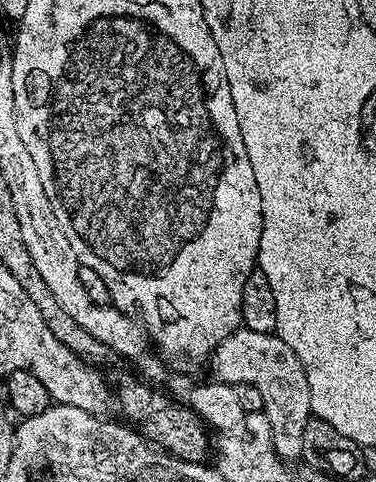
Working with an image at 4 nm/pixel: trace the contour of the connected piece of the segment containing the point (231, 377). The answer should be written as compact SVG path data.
M246 329L234 331L217 347L209 363L215 370L214 378L220 383L244 383L251 385L261 393L264 402L263 415L269 421L275 452L280 459L292 461L299 454L304 454L303 438L305 425L313 417L309 381L297 353L281 341L278 333L253 333Z

